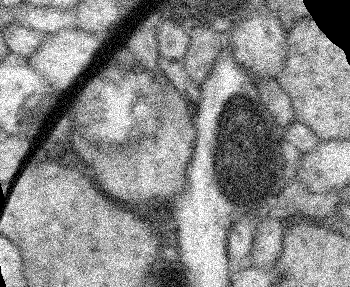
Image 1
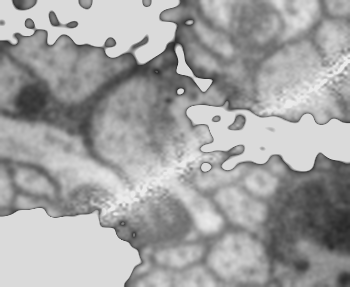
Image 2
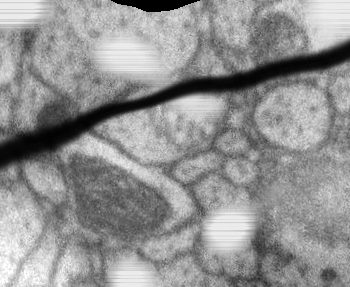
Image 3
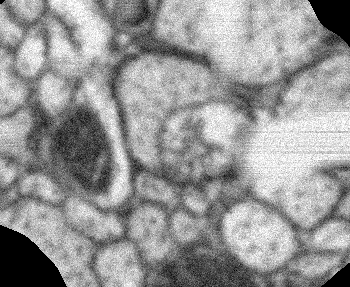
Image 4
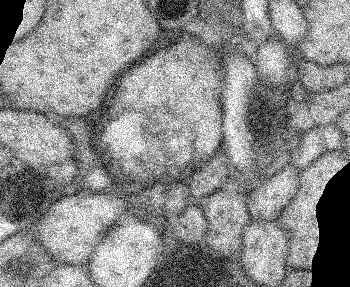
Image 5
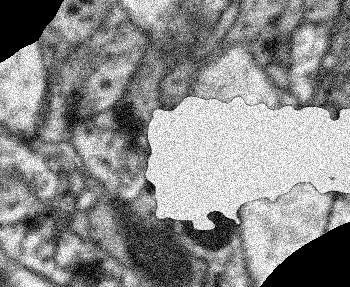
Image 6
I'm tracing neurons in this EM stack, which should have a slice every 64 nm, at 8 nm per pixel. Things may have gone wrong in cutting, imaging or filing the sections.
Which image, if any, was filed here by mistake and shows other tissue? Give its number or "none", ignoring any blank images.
6

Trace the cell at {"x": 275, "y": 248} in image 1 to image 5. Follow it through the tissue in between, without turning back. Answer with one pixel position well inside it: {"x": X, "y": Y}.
{"x": 271, "y": 62}

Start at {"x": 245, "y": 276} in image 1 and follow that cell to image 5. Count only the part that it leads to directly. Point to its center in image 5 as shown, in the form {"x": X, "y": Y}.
{"x": 292, "y": 27}

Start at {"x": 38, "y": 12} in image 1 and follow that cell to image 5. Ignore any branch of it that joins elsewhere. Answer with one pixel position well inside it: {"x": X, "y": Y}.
{"x": 68, "y": 281}

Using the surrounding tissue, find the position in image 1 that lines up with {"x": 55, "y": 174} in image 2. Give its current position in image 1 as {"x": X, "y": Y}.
{"x": 225, "y": 230}

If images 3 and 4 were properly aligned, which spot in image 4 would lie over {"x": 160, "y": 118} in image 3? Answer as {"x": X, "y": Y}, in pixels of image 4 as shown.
{"x": 177, "y": 129}

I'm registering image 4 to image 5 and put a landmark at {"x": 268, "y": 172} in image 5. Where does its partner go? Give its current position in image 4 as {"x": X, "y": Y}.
{"x": 95, "y": 200}

